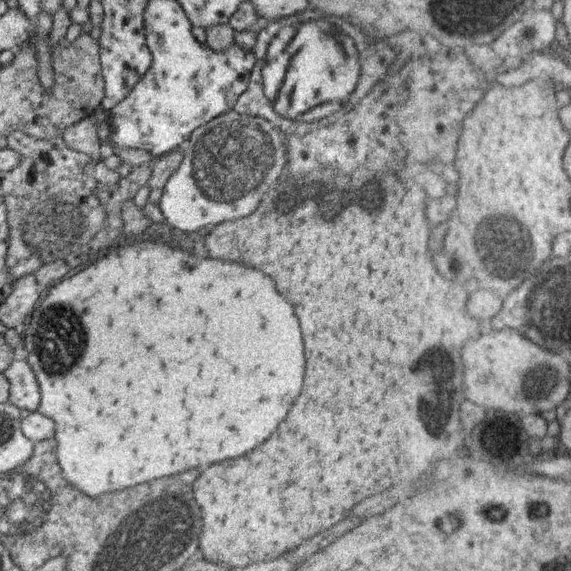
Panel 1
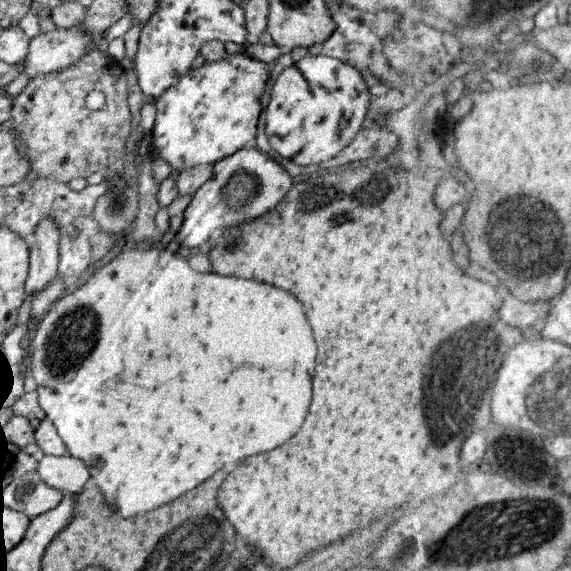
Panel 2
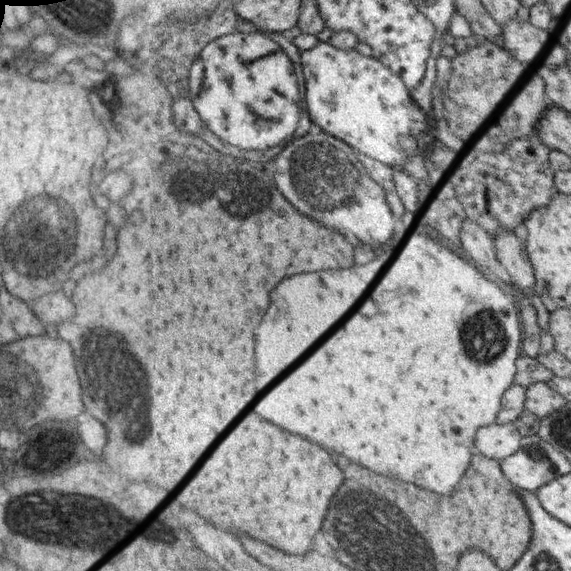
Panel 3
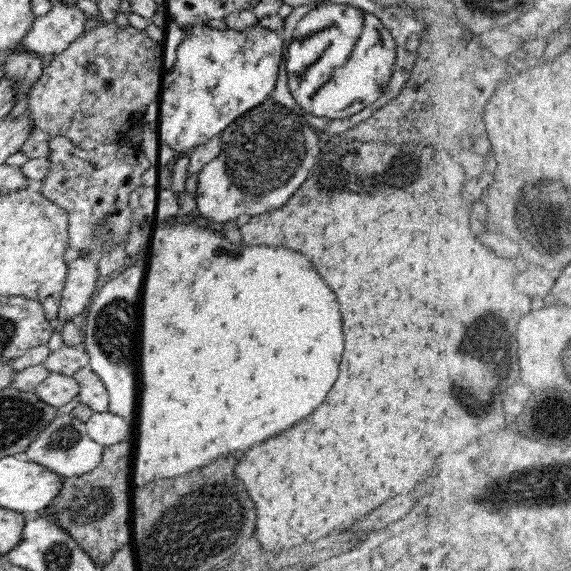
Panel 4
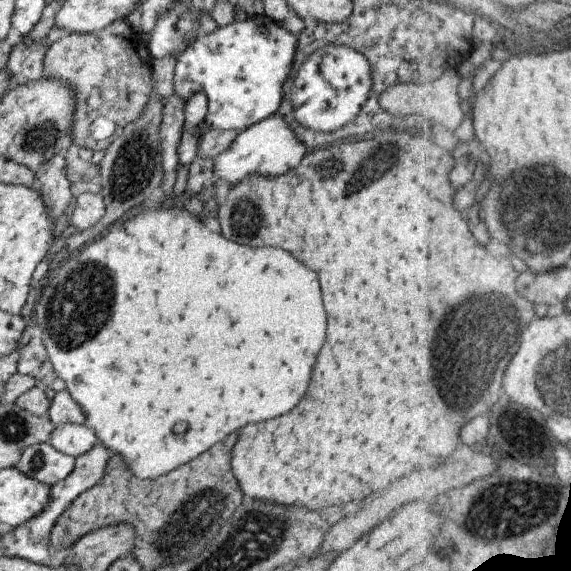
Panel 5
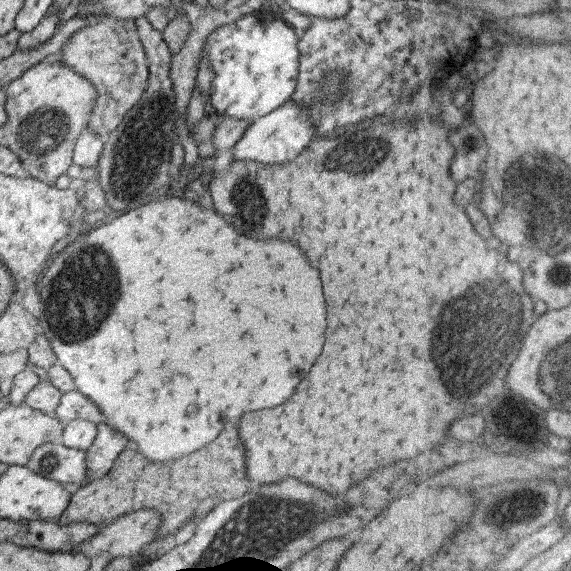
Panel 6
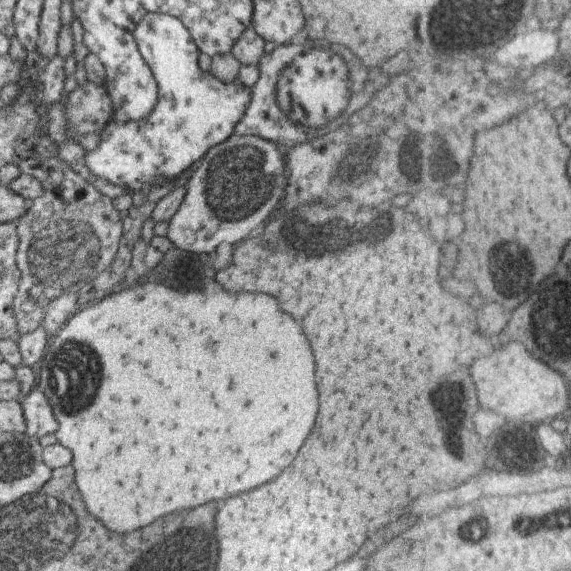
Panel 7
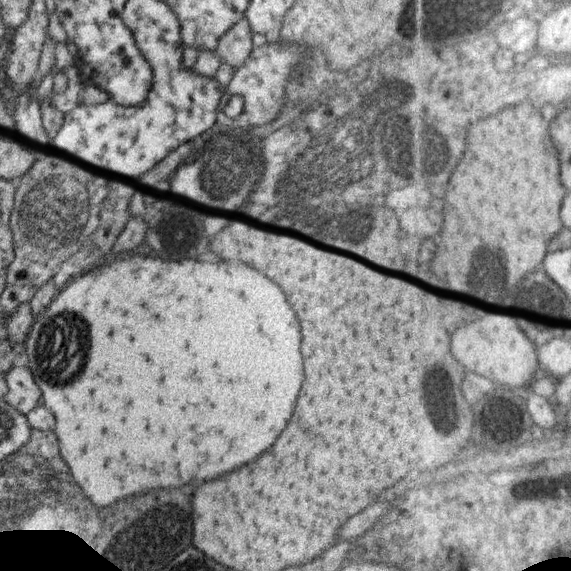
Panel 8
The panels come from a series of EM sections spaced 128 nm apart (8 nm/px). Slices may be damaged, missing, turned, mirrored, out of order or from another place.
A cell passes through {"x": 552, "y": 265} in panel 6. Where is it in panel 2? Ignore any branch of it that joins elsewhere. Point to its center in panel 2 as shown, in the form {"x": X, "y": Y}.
{"x": 518, "y": 314}

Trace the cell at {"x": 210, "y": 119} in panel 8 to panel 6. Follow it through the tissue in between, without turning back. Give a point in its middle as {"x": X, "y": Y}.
{"x": 255, "y": 60}

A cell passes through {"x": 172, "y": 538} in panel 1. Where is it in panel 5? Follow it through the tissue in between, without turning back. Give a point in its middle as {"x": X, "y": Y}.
{"x": 174, "y": 516}

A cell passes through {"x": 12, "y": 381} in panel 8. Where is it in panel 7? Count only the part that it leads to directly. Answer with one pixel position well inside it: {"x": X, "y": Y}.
{"x": 40, "y": 421}

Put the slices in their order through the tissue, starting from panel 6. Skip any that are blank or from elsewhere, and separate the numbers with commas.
6, 5, 2, 3, 4, 1, 7, 8

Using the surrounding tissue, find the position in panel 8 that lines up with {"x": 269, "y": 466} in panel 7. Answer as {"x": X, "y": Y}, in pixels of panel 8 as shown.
{"x": 261, "y": 431}

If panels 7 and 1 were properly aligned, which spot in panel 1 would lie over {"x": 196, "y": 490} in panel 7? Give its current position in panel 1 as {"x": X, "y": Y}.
{"x": 172, "y": 469}

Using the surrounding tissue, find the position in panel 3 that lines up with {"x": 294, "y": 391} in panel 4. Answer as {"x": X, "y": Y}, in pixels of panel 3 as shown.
{"x": 280, "y": 406}

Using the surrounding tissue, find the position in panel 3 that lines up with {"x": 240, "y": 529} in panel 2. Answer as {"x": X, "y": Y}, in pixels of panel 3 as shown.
{"x": 317, "y": 498}

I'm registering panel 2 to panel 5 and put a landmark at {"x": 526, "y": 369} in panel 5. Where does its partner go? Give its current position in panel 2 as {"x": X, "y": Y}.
{"x": 517, "y": 387}

